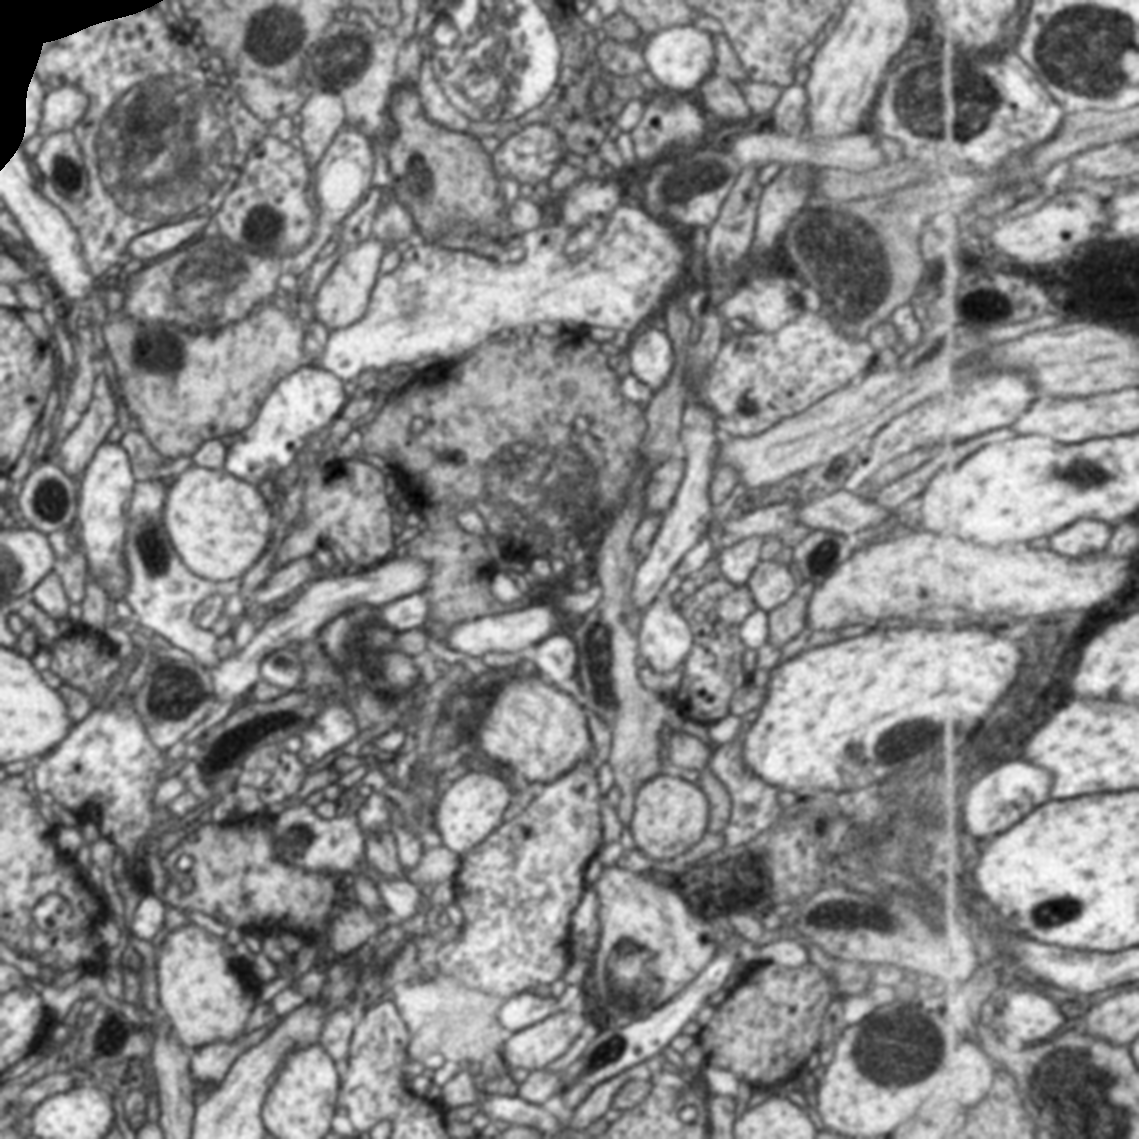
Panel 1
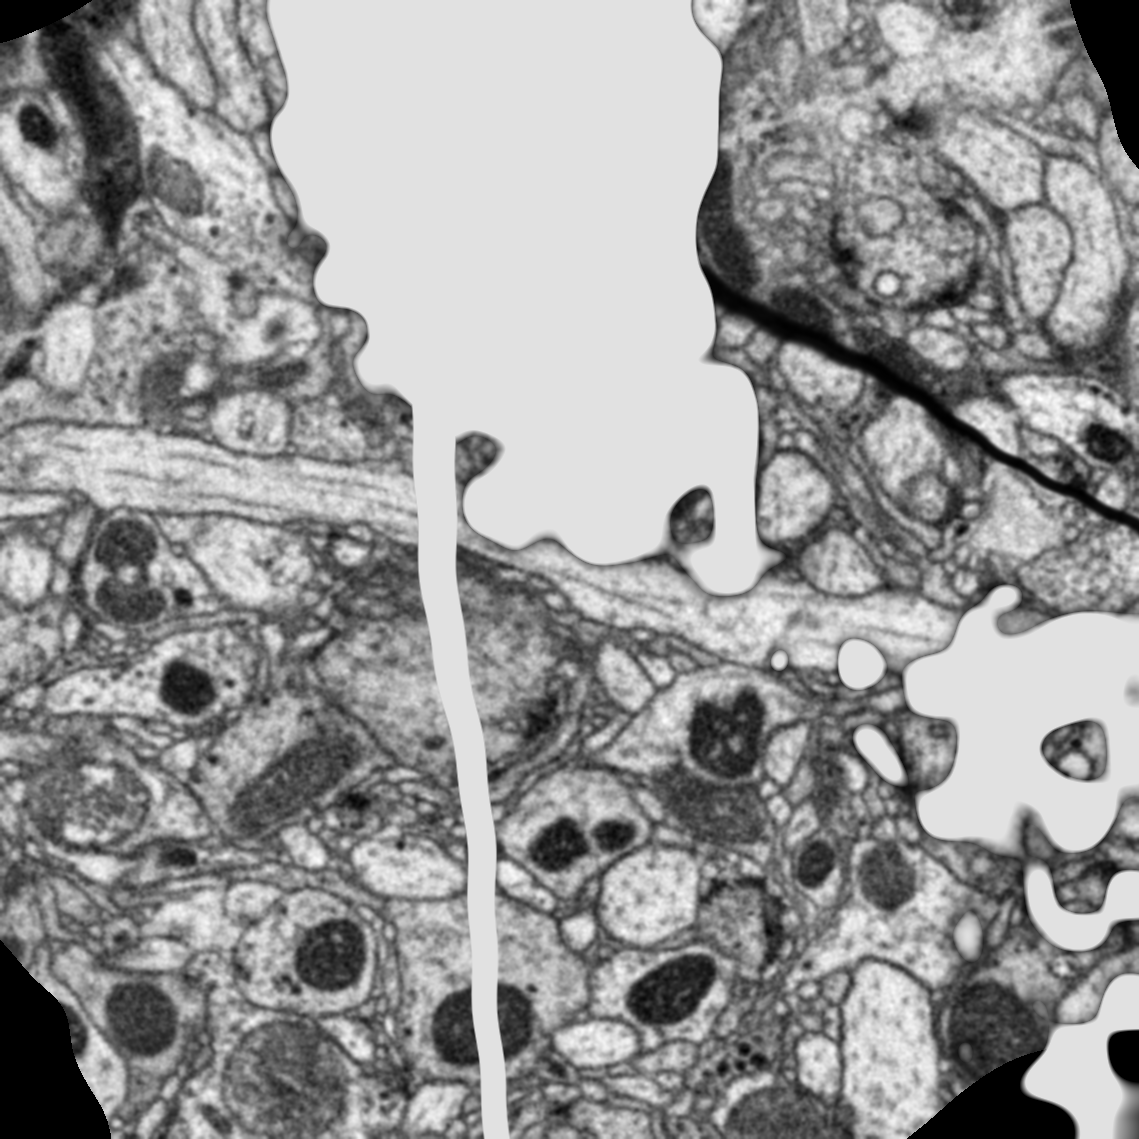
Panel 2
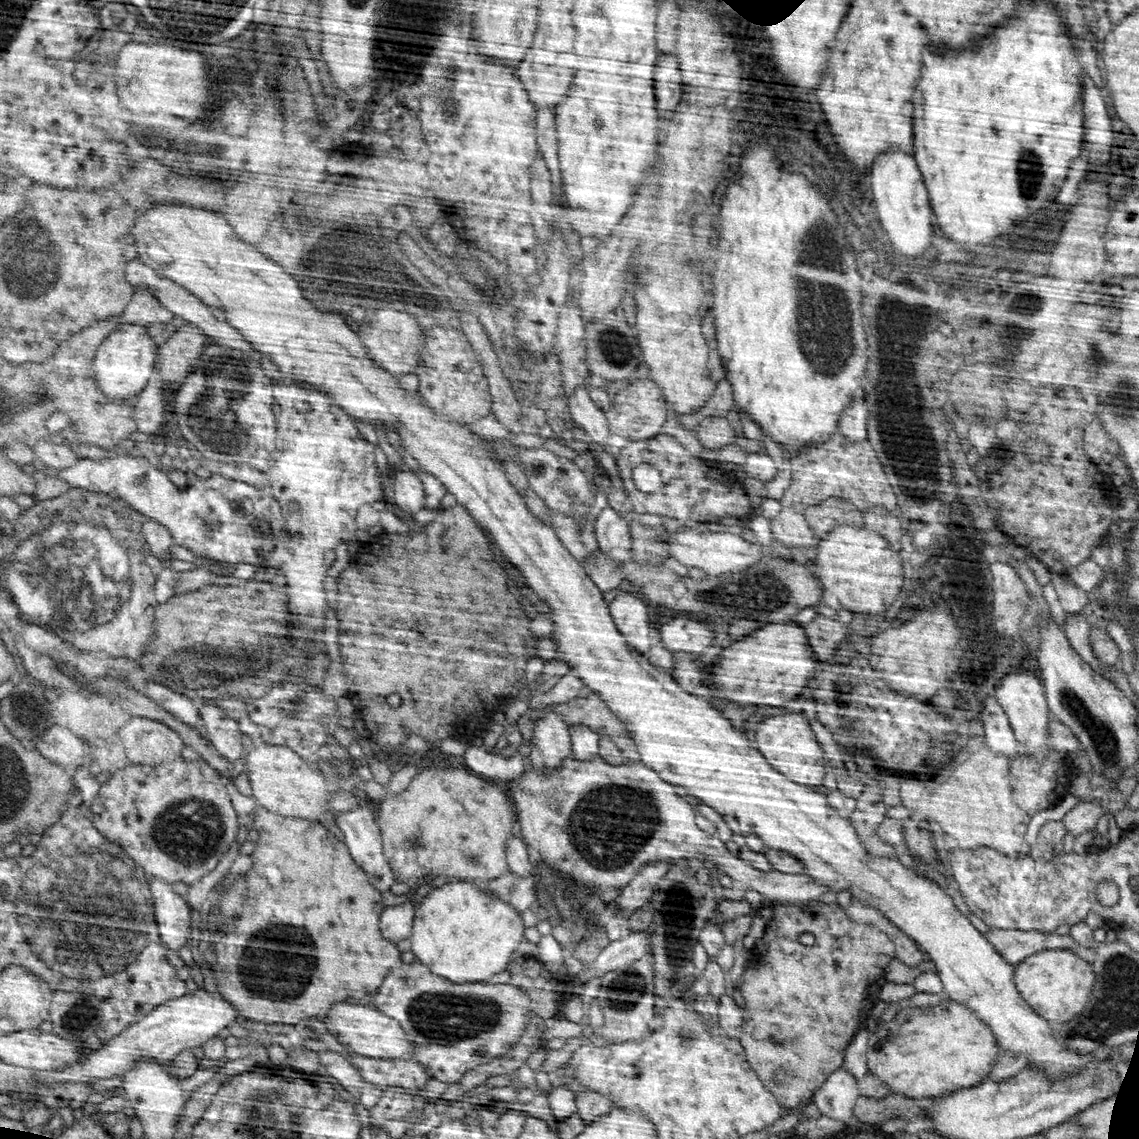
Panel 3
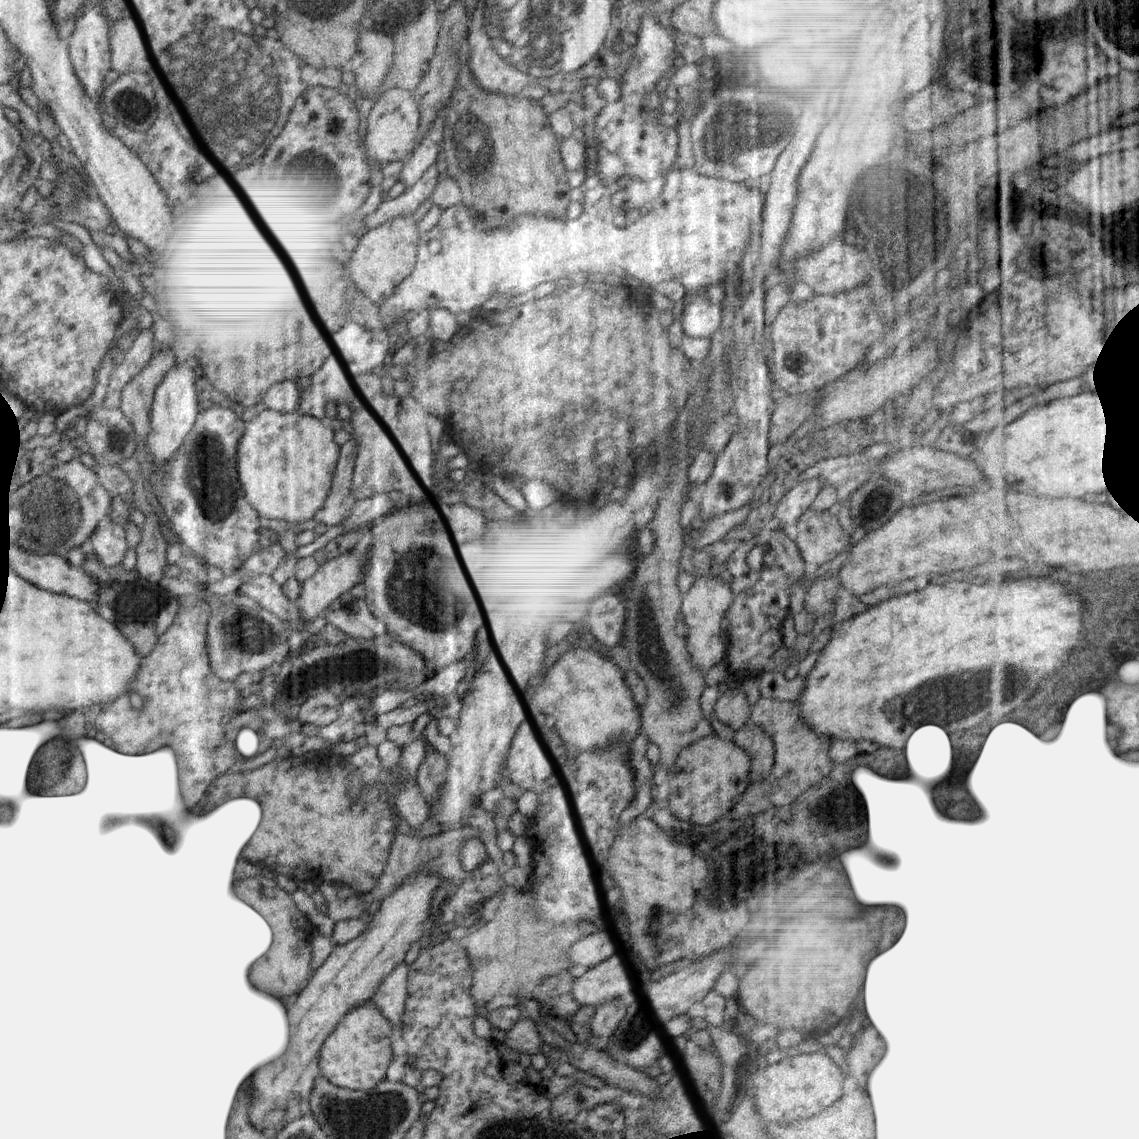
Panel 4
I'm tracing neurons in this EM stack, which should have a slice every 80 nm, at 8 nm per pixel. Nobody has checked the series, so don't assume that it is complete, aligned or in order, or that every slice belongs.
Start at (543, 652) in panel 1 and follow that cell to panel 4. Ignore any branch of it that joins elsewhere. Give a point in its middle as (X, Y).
(606, 615)

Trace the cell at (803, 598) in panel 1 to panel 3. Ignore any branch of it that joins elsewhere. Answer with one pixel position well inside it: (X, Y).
(714, 432)

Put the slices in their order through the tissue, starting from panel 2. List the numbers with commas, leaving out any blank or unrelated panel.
2, 3, 4, 1

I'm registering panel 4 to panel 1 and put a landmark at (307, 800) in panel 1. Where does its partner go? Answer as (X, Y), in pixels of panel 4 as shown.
(364, 744)

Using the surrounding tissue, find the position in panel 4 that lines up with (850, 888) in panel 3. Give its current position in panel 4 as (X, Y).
(415, 834)

